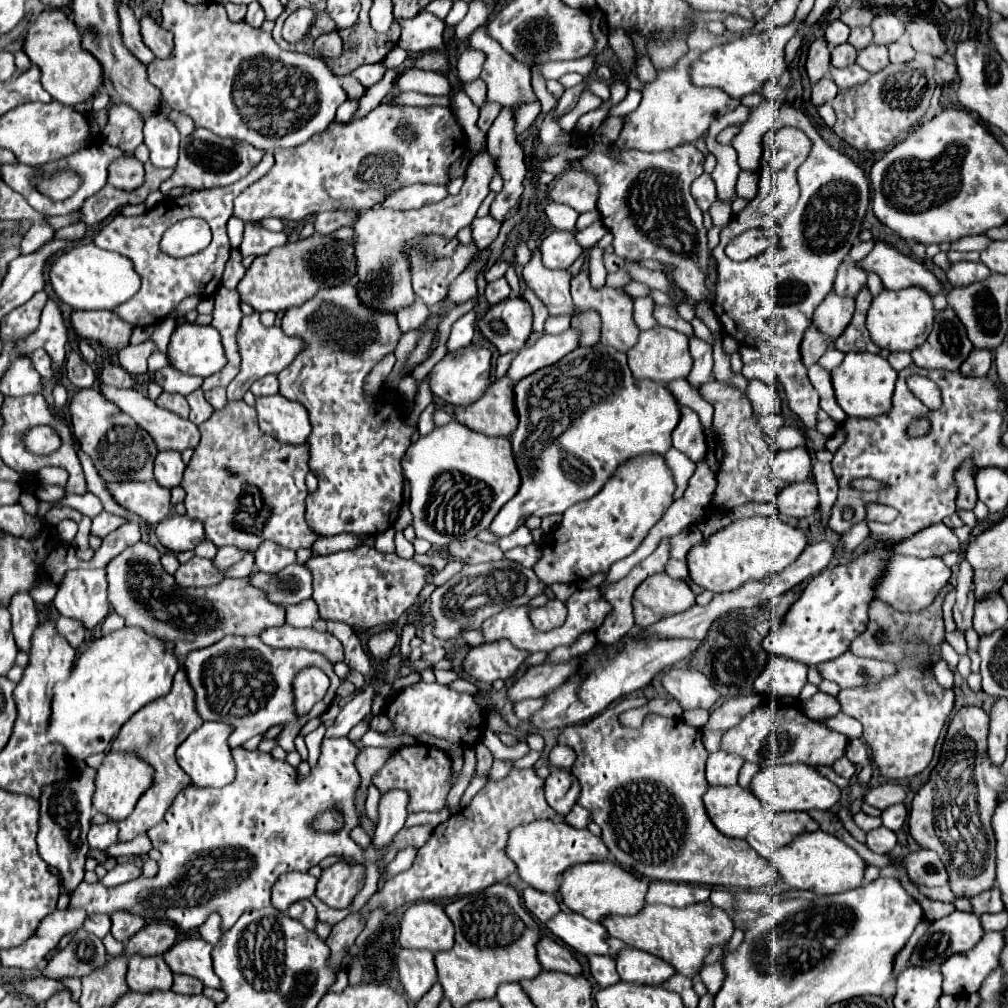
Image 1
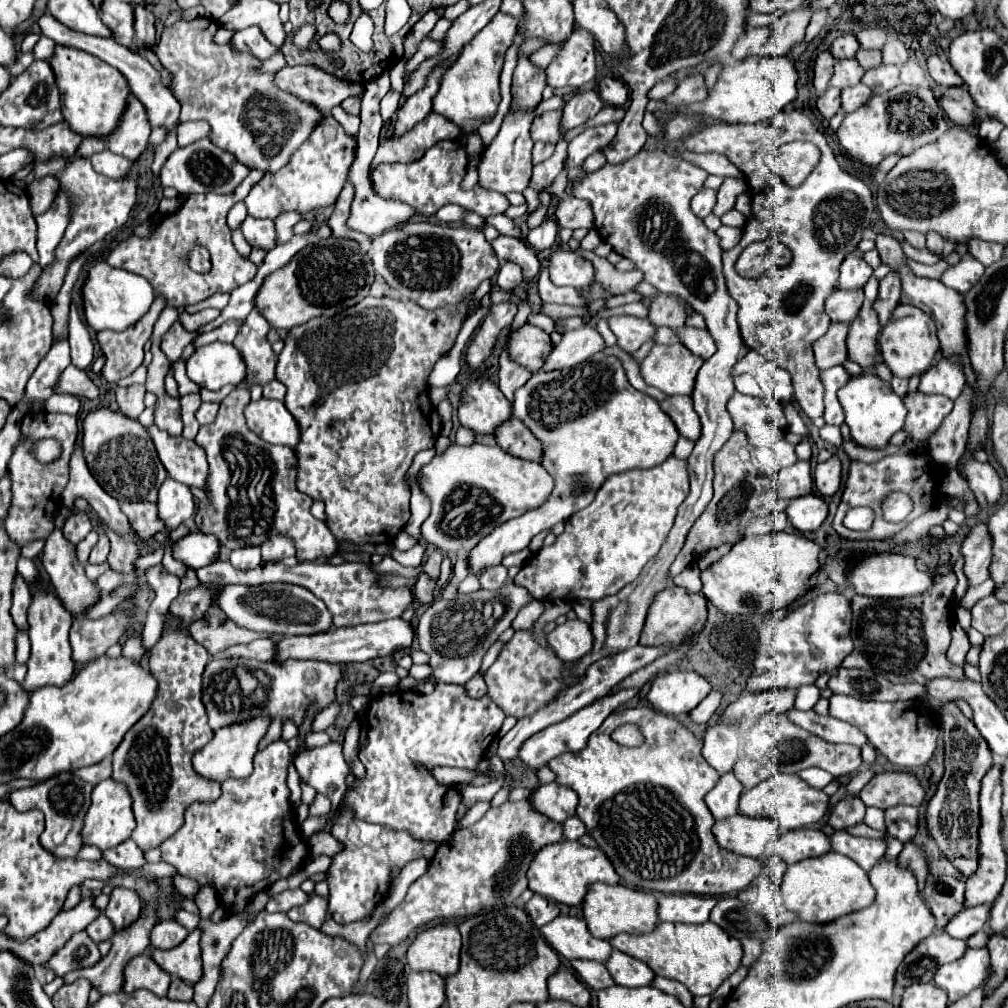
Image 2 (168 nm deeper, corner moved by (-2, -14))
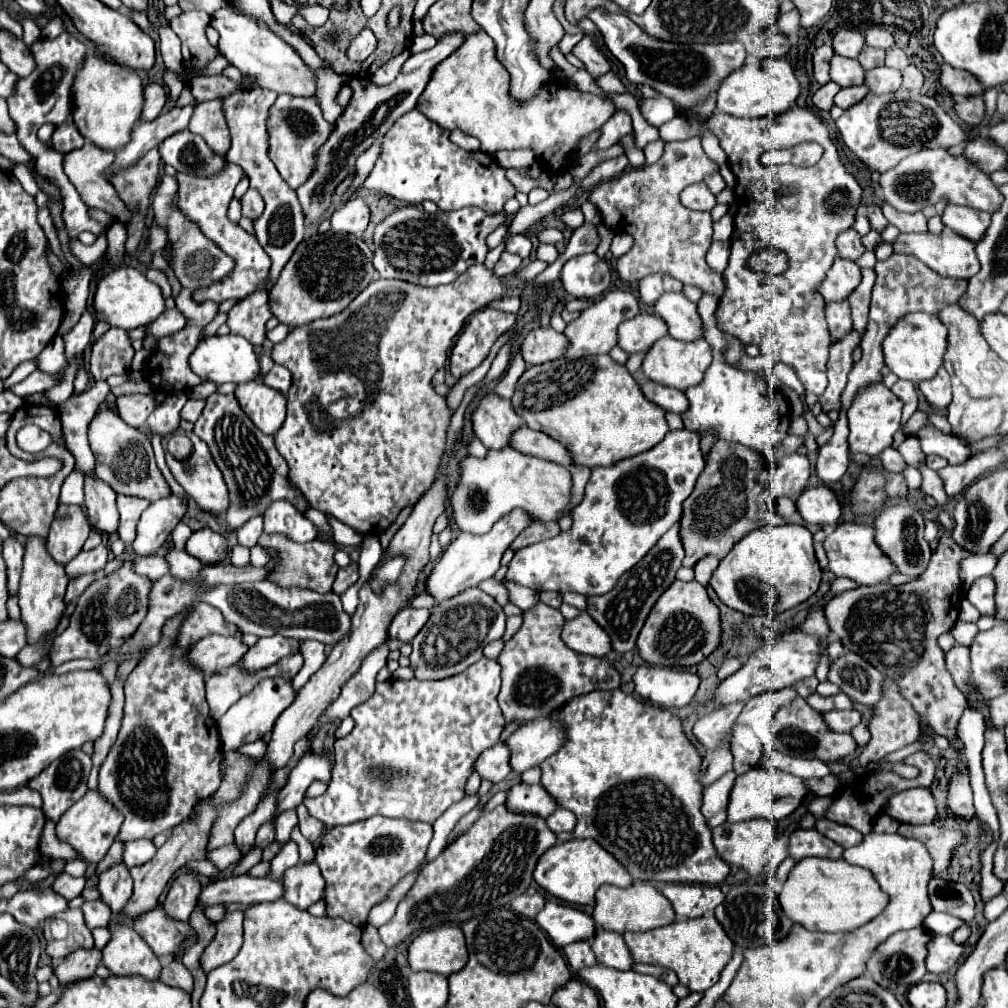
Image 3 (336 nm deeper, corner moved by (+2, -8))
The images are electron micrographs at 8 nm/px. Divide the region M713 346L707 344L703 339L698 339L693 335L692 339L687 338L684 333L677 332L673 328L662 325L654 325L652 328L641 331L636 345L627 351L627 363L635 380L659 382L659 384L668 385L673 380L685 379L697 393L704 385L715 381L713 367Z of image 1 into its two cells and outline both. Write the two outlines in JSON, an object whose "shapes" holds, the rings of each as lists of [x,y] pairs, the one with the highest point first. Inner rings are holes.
{"shapes":[[[[662,325],[641,331],[636,345],[627,351],[627,363],[635,380],[659,382],[668,385],[676,379],[686,379],[693,360],[689,351],[689,338],[684,333]]],[[[693,335],[692,339],[689,339],[689,351],[693,365],[685,380],[699,394],[704,385],[715,381],[714,372],[712,372],[712,347],[703,339],[698,339],[695,335]]]]}

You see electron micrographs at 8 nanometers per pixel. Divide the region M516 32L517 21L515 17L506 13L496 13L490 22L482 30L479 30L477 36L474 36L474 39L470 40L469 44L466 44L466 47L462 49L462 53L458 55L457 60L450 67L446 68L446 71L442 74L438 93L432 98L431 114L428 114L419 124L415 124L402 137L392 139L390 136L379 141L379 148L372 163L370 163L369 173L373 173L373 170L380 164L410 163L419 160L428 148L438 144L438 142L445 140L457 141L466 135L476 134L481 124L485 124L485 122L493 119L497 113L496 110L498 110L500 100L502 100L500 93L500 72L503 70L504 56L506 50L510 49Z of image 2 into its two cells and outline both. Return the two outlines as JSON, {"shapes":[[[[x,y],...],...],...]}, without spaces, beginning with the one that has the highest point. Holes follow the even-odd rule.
{"shapes":[[[[496,13],[442,74],[438,93],[432,98],[431,112],[453,122],[464,136],[478,133],[481,124],[493,119],[502,100],[500,72],[503,70],[504,56],[506,50],[510,49],[516,32],[515,17],[506,13]]],[[[431,112],[428,114],[422,122],[419,124],[415,124],[415,126],[409,130],[409,132],[405,132],[402,137],[398,139],[392,139],[391,136],[388,138],[384,138],[379,141],[379,148],[376,151],[376,155],[370,163],[369,173],[373,173],[373,170],[380,164],[384,163],[410,163],[422,158],[422,155],[438,142],[443,142],[445,140],[453,140],[457,141],[464,138],[462,131],[459,128],[453,125],[453,122],[445,119],[444,116],[435,114]]]]}

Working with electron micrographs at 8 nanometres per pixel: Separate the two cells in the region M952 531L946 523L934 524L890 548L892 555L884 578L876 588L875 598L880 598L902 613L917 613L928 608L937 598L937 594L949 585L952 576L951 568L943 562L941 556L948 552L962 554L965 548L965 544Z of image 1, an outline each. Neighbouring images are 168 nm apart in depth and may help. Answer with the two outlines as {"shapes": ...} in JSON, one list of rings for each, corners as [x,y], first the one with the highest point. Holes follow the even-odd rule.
{"shapes":[[[[938,523],[917,534],[913,534],[905,541],[900,541],[897,546],[890,548],[890,553],[905,554],[918,558],[937,557],[941,558],[948,552],[958,552],[962,554],[965,544],[961,543],[958,536],[946,523]]],[[[892,554],[884,578],[876,588],[875,598],[880,598],[902,613],[924,611],[931,605],[931,602],[934,602],[937,594],[946,585],[949,585],[951,576],[952,570],[943,562],[942,558],[918,558],[905,554]]]]}

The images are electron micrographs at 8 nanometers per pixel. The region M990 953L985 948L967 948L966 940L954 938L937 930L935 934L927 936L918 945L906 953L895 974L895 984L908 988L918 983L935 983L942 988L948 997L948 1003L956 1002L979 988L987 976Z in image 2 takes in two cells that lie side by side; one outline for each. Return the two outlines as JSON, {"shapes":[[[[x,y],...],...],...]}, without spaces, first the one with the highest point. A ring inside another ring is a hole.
{"shapes":[[[[937,930],[906,953],[895,974],[895,984],[908,988],[918,983],[934,983],[934,976],[943,964],[953,963],[967,949],[966,940]]],[[[967,948],[953,963],[943,964],[934,976],[935,986],[942,988],[948,1003],[956,1002],[979,988],[987,976],[990,953],[985,948]]]]}

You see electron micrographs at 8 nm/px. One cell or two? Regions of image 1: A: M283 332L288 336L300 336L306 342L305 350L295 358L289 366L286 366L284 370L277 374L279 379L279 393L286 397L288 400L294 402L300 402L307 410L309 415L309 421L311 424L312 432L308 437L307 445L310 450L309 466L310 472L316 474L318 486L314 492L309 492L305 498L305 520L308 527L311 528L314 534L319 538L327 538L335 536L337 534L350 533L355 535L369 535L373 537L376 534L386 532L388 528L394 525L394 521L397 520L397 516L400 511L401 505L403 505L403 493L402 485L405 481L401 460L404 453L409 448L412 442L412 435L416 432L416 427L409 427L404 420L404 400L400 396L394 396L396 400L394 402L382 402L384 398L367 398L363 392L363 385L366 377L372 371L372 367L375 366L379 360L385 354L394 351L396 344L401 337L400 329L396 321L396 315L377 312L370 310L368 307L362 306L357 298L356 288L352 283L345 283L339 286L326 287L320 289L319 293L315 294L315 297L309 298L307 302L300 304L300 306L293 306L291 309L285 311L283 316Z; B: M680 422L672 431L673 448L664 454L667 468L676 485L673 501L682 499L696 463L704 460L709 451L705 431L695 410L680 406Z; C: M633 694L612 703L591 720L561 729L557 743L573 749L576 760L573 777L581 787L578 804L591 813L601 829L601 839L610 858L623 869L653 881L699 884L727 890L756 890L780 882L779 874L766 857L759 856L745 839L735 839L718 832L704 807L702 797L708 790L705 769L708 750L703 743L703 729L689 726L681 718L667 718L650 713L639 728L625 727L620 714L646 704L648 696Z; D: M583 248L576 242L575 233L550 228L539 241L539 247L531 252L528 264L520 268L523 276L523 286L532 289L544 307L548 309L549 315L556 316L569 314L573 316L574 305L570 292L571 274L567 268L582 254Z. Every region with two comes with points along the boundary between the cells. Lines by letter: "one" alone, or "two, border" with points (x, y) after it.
A: one
B: two, border (673, 448), (675, 447), (681, 451), (695, 463)
C: one
D: two, border (538, 248), (540, 261), (544, 266), (549, 269), (566, 270)

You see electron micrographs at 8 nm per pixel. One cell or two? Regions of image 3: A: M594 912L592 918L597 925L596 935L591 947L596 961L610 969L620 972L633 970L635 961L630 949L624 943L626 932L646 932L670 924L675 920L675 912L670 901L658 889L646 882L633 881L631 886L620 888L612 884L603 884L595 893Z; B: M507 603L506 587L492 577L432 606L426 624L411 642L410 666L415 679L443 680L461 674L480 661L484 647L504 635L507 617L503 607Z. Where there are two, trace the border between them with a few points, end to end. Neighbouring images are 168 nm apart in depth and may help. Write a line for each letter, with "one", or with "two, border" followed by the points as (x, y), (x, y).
A: two, border (597, 927), (601, 926), (608, 931), (617, 931), (622, 934)
B: two, border (476, 587), (489, 593), (503, 606)

